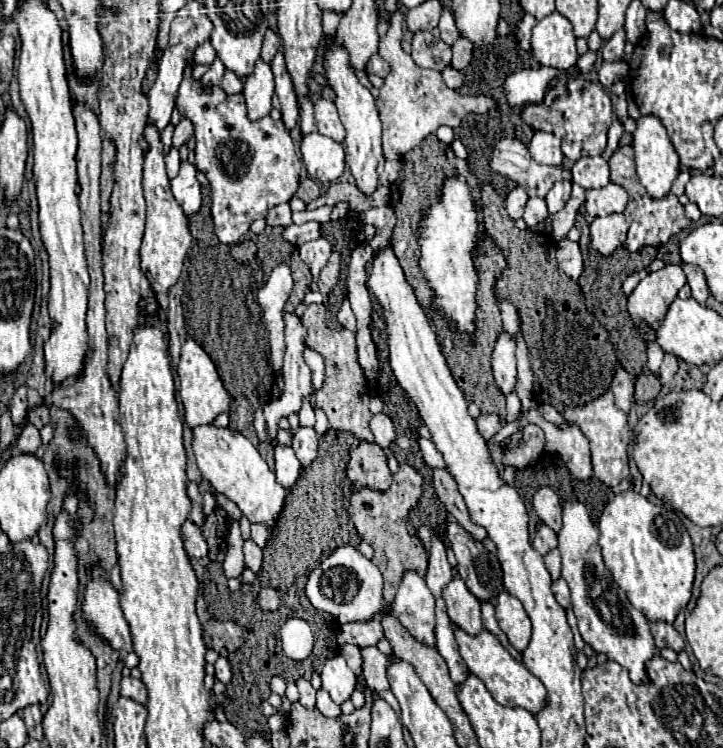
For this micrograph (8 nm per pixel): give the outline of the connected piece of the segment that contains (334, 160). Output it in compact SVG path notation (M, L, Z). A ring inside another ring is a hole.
M309 133L303 137L301 155L309 175L321 183L335 181L345 169L343 145L321 133Z

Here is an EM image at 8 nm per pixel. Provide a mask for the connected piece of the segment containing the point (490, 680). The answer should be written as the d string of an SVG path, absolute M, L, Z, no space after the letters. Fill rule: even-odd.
M455 627L455 639L459 643L461 657L465 659L469 671L485 683L485 687L489 689L489 693L493 695L493 699L497 703L501 703L505 707L521 707L533 715L537 715L547 705L547 691L545 691L543 683L535 675L531 675L525 665L517 663L509 655L509 651L487 629L483 629L479 635L471 637Z

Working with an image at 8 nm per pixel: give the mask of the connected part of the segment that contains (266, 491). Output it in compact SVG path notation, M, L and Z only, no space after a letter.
M213 423L199 425L193 429L193 453L203 479L207 479L219 493L235 501L251 523L265 523L269 529L273 529L275 515L279 515L283 509L287 489L275 481L275 473L267 467L247 437L231 431L229 427L215 427Z

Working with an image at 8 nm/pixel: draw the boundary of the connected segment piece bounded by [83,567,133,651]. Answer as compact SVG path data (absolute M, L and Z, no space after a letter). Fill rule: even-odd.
M93 567L91 583L85 589L83 615L103 639L117 651L133 651L129 625L119 607L119 595L109 581L103 579L101 567Z

